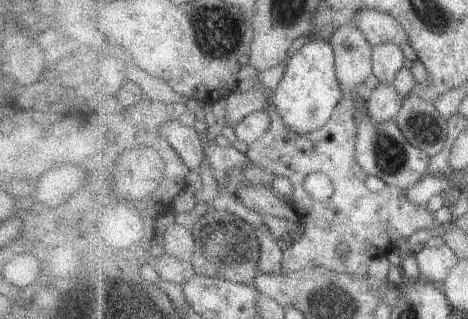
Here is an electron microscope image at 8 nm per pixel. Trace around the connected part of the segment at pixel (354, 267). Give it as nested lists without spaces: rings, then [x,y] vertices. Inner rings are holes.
[[[352,95],[345,96],[332,119],[306,135],[294,133],[278,107],[270,101],[266,107],[272,126],[260,141],[249,145],[247,153],[254,165],[268,169],[272,175],[286,177],[293,185],[294,204],[301,215],[304,234],[298,243],[285,251],[283,270],[299,271],[306,267],[321,267],[364,277],[370,271],[372,261],[379,256],[390,253],[396,242],[402,245],[420,231],[434,231],[438,224],[434,212],[428,205],[418,205],[408,199],[406,189],[389,186],[382,191],[374,192],[368,188],[369,173],[357,161],[358,123],[356,123],[356,100]],[[312,173],[324,173],[334,179],[336,193],[330,199],[318,201],[312,199],[304,189],[304,181]],[[348,244],[350,251],[340,253],[338,247]]]

